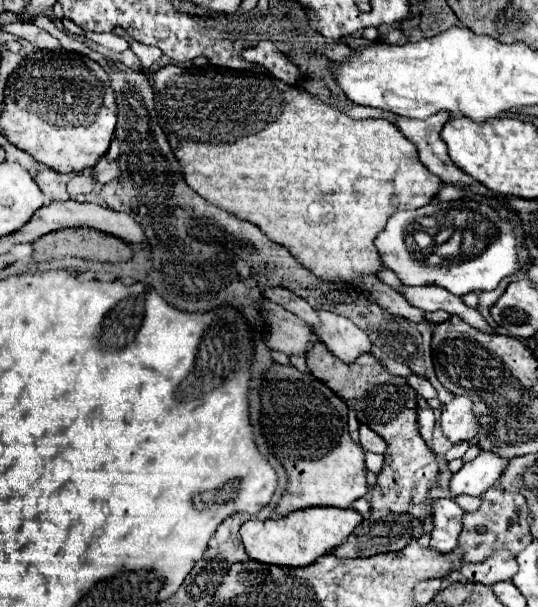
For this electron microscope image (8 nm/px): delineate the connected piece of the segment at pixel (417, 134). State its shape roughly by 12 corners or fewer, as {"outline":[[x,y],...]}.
{"outline":[[448,112],[400,120],[400,132],[418,148],[420,162],[444,184],[492,196],[466,176],[440,140]]}

